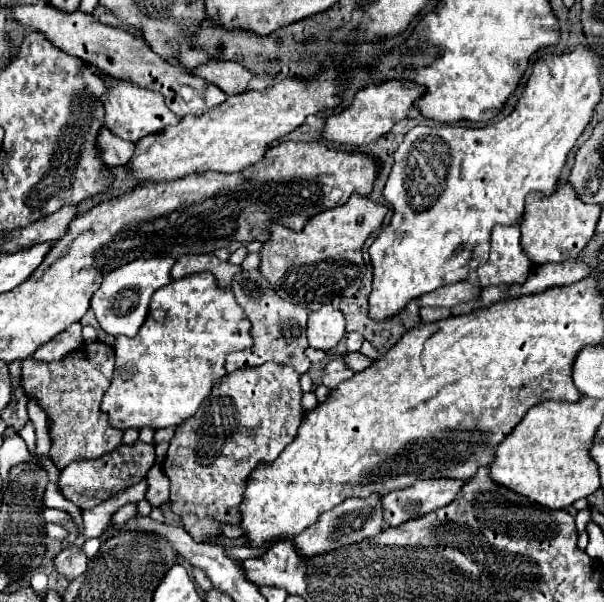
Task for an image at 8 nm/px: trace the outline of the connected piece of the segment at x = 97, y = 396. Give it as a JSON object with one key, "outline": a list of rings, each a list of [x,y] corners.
{"outline":[[[95,341],[93,345],[81,345],[73,355],[63,357],[59,361],[51,363],[39,363],[33,357],[23,361],[23,389],[29,395],[35,395],[43,409],[47,411],[47,417],[51,421],[51,461],[55,463],[57,469],[67,467],[73,459],[99,459],[103,453],[113,451],[115,447],[121,445],[123,431],[117,431],[109,427],[107,415],[99,409],[103,393],[109,389],[113,377],[113,349]]]}

